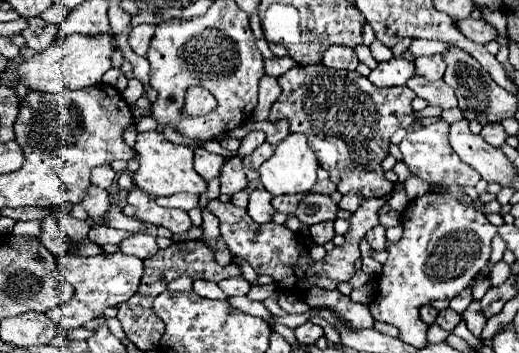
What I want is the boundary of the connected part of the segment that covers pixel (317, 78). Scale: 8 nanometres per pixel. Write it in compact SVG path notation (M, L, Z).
M325 65L293 67L277 81L283 93L271 107L269 121L287 119L289 133L307 135L319 165L329 171L329 179L343 195L341 209L355 213L369 195L385 195L393 189L393 183L383 175L381 161L389 155L391 135L397 129L409 129L417 119L411 107L413 91L407 87L373 87L357 71L337 71Z

